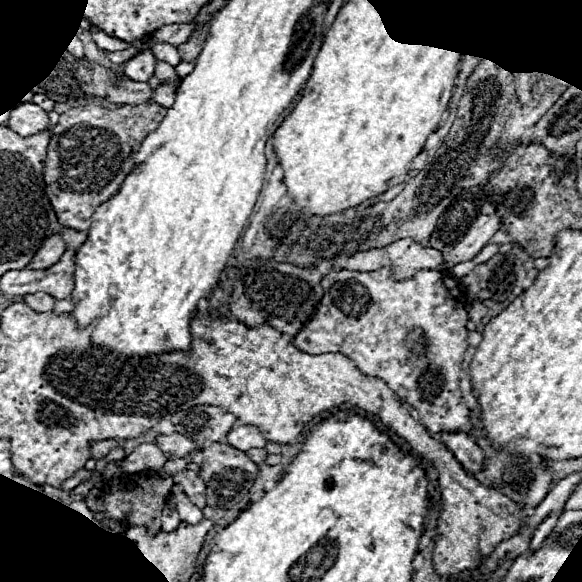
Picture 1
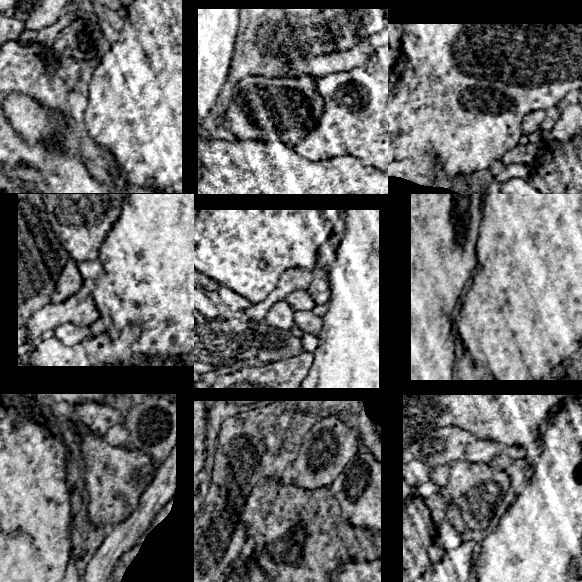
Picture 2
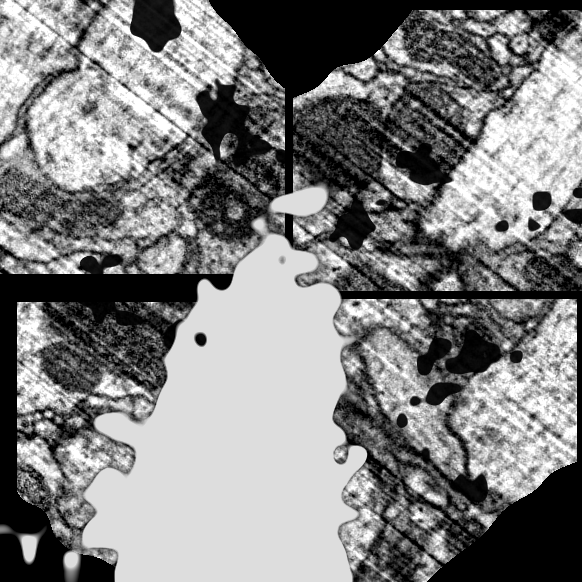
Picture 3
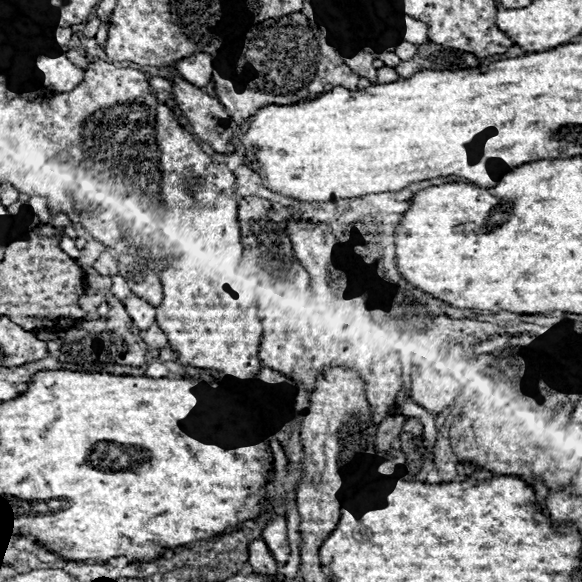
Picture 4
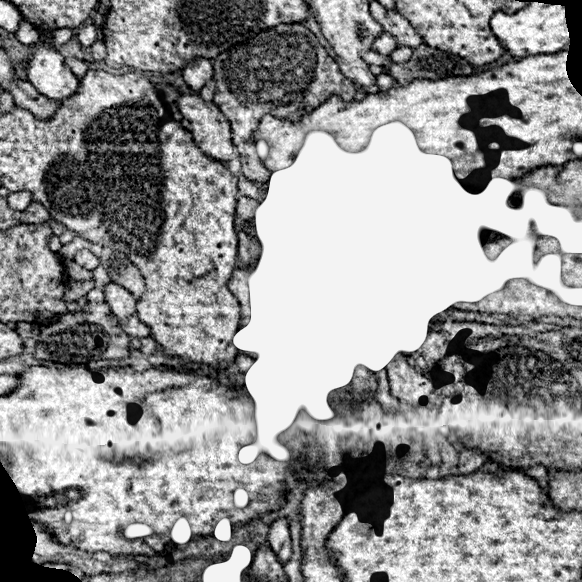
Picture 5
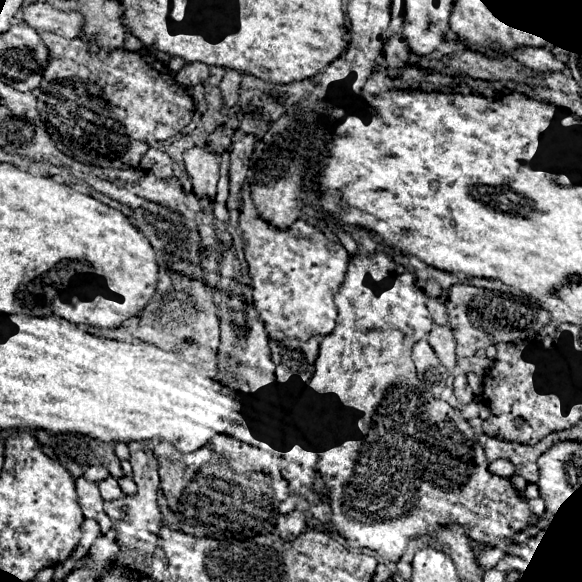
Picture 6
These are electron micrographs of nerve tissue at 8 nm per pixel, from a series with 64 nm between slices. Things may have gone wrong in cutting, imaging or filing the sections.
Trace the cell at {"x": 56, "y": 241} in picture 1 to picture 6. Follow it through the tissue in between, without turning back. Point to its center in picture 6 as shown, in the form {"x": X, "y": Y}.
{"x": 288, "y": 526}

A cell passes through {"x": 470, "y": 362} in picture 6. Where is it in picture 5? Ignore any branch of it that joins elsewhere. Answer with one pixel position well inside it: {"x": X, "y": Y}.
{"x": 77, "y": 289}

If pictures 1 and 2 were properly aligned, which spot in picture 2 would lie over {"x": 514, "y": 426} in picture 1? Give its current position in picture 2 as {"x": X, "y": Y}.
{"x": 138, "y": 176}

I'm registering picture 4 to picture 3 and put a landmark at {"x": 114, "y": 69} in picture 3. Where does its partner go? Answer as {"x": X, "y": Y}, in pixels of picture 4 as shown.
{"x": 508, "y": 214}

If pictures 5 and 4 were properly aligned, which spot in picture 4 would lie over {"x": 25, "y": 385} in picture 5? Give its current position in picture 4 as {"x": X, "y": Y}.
{"x": 45, "y": 389}

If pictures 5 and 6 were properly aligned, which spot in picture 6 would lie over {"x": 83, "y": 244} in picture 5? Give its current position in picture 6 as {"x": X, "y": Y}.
{"x": 460, "y": 402}

